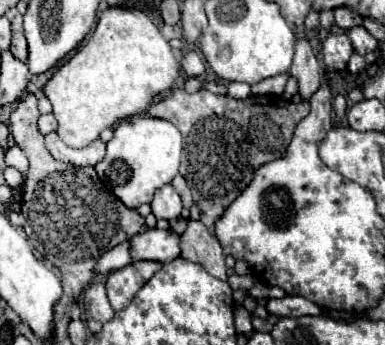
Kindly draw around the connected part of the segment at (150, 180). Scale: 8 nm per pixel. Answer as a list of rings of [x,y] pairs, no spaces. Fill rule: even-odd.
[[[148,113],[144,115],[134,115],[130,119],[124,119],[116,131],[114,137],[108,141],[108,151],[106,157],[96,165],[96,173],[102,179],[104,185],[108,185],[112,189],[112,193],[130,209],[136,209],[142,203],[150,203],[152,195],[156,189],[160,189],[162,185],[170,183],[176,175],[178,175],[178,167],[180,167],[180,157],[182,157],[182,135],[178,131],[178,127],[166,119],[156,119],[150,117]]]

